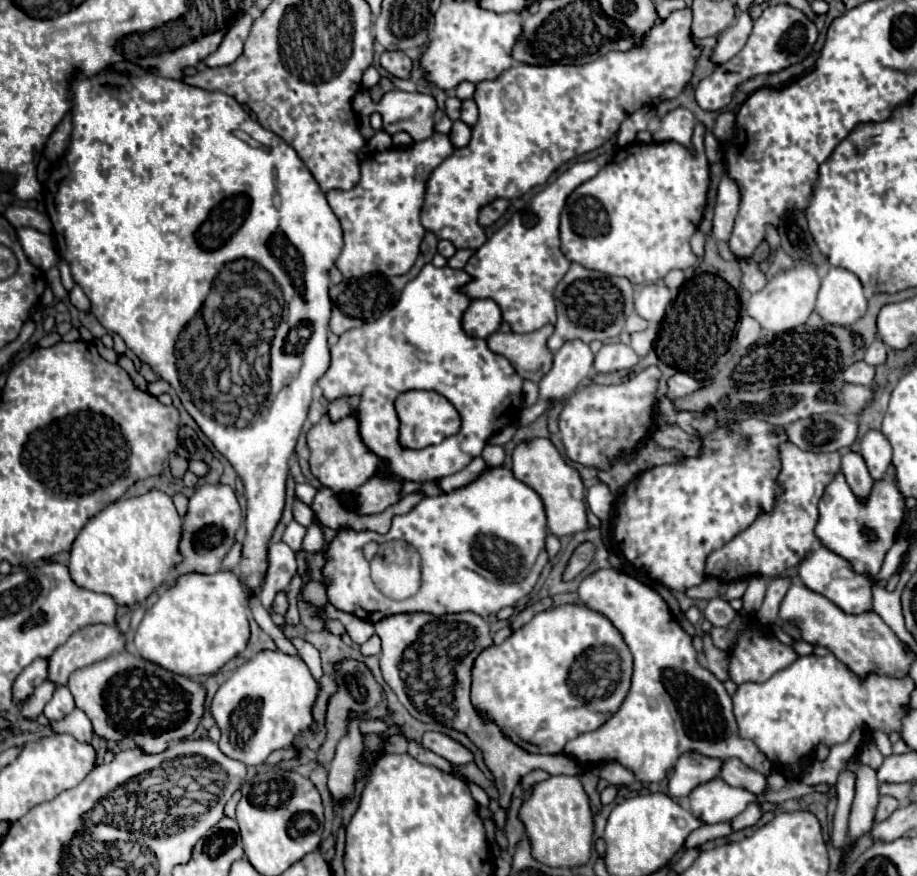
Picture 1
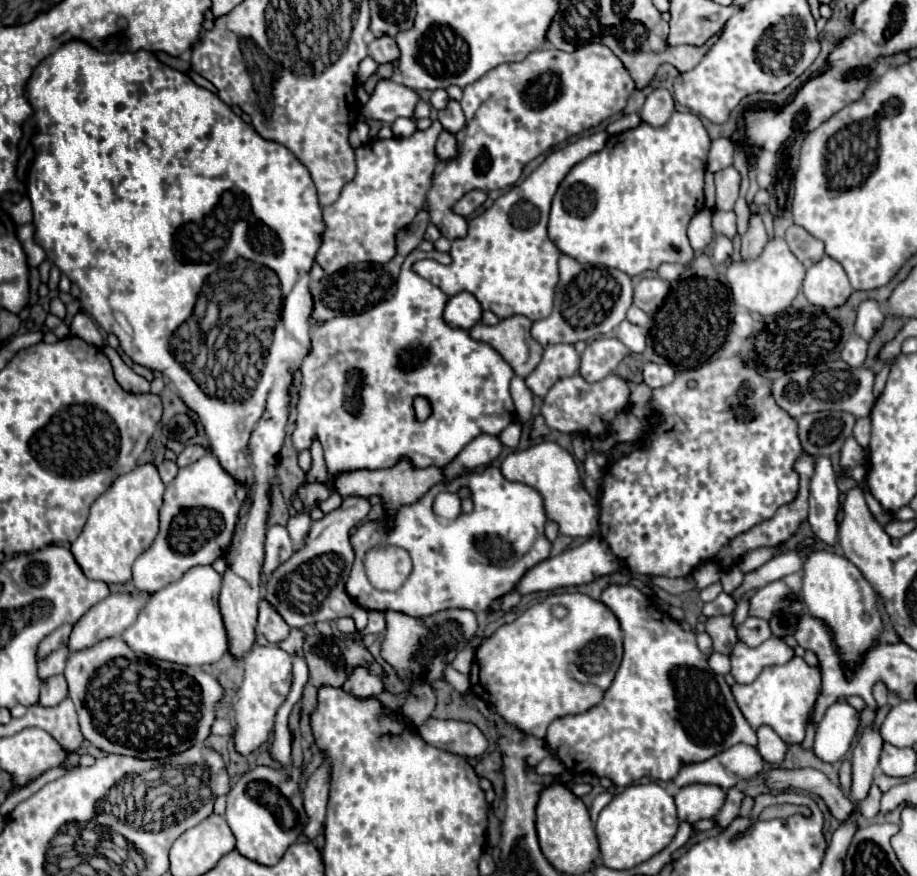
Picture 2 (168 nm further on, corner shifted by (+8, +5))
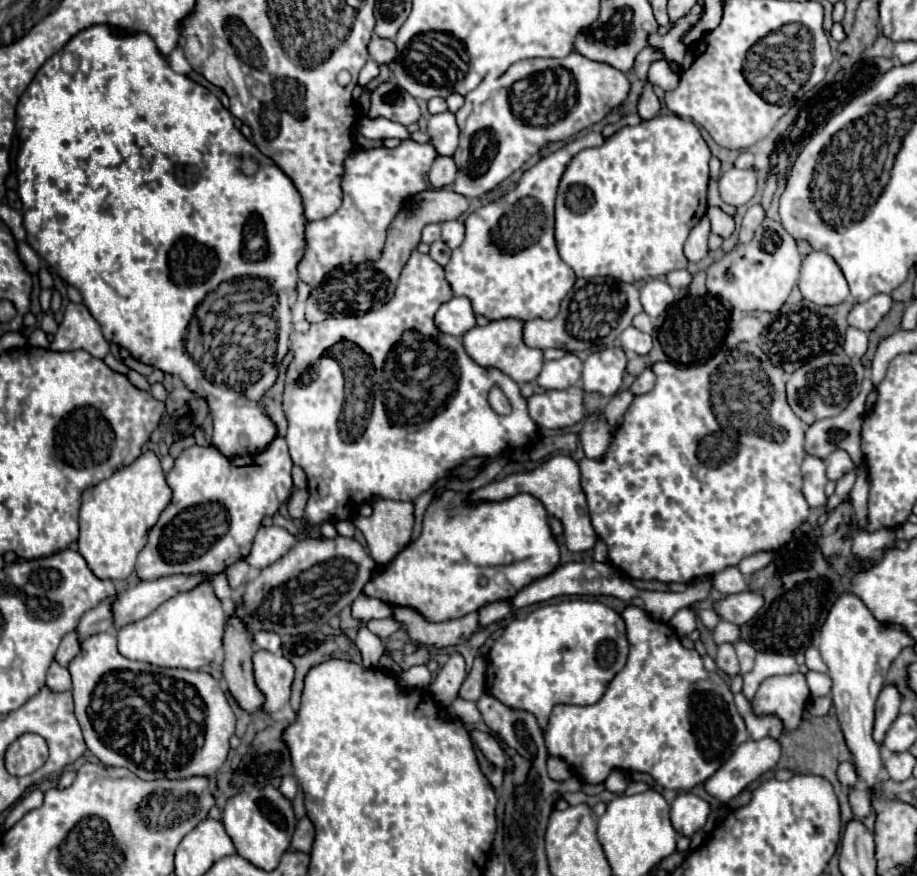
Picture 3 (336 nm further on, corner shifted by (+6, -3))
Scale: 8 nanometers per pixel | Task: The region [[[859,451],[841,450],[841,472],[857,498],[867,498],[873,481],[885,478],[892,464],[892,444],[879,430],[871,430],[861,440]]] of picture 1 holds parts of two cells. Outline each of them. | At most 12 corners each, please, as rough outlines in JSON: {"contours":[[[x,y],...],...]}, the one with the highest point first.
{"contours":[[[879,430],[868,431],[859,453],[874,480],[892,464],[892,444]],[[841,450],[841,472],[857,498],[874,478],[859,451]]]}

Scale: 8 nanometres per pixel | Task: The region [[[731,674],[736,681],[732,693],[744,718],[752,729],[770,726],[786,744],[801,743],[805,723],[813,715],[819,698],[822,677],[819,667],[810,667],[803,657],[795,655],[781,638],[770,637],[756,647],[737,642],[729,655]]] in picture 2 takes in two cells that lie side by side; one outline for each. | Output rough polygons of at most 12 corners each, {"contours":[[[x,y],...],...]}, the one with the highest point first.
{"contours":[[[770,637],[737,642],[729,655],[736,683],[751,684],[765,667],[786,664],[794,649]],[[795,655],[731,690],[752,729],[804,740],[821,684]]]}

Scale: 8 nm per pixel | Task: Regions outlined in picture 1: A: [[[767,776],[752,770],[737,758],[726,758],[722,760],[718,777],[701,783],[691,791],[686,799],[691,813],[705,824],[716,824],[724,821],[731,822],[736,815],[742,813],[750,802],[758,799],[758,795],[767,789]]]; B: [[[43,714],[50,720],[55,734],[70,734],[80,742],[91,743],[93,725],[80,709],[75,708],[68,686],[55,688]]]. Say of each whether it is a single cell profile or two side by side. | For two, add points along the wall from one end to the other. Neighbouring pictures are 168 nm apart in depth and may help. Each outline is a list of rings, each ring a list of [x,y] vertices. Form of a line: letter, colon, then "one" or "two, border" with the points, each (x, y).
A: two, border (718, 776), (729, 784), (741, 786), (757, 796)
B: two, border (74, 707), (67, 715), (51, 722)

